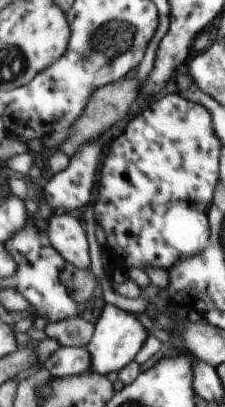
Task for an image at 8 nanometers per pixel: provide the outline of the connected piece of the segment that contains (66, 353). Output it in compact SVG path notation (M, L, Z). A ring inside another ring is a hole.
M59 347L50 355L46 368L52 377L76 376L92 372L91 354L88 347Z

